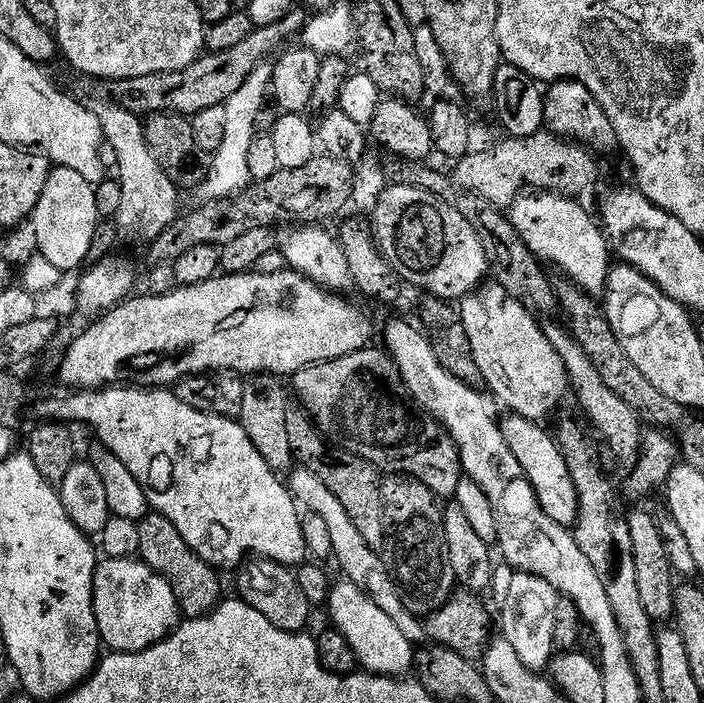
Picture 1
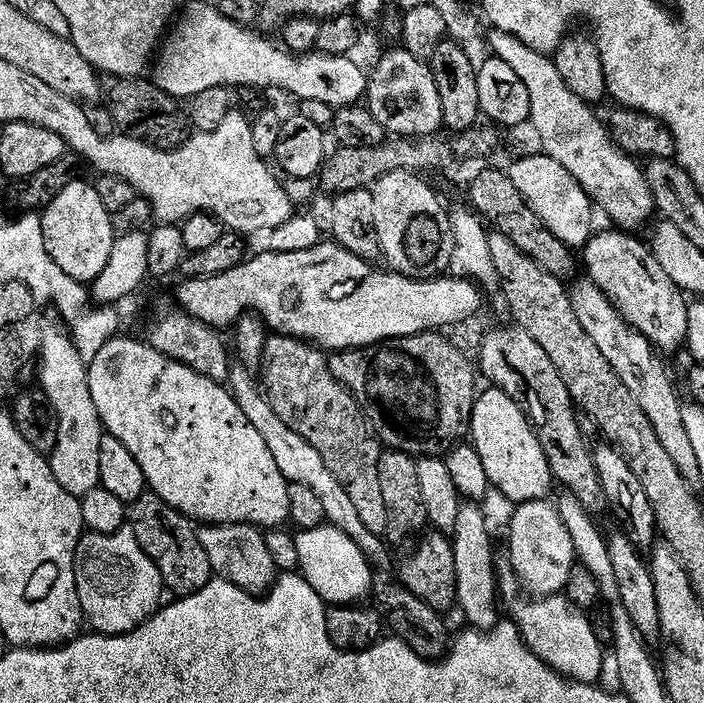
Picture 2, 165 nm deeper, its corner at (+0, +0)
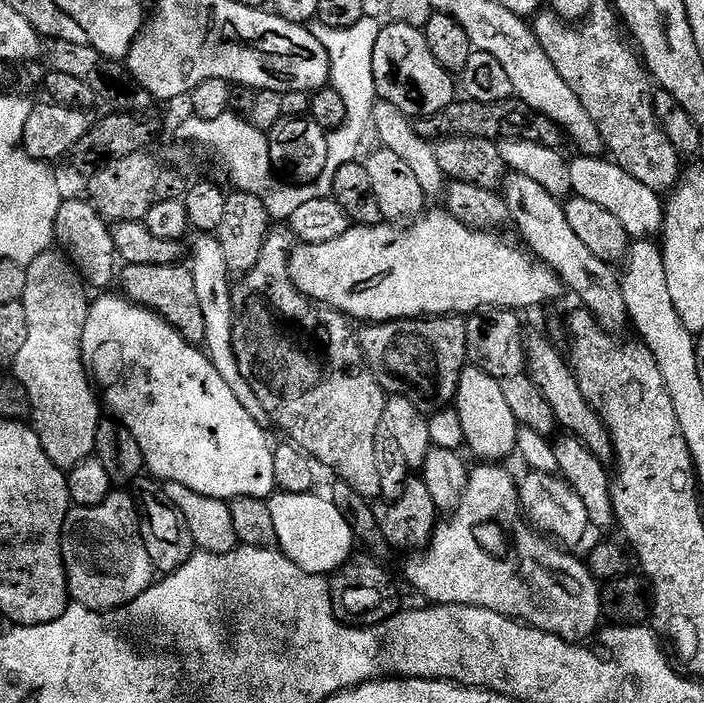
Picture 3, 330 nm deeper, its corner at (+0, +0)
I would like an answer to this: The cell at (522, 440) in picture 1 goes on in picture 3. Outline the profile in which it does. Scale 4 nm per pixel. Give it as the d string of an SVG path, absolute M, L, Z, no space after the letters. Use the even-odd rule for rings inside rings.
M475 366L465 367L456 387L454 407L458 418L462 418L462 430L467 451L472 451L480 462L504 462L515 453L516 439L521 425L516 423L514 410L502 394L502 386L490 374Z

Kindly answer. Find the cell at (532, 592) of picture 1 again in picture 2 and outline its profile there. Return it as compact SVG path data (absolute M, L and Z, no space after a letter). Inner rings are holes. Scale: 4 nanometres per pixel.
M535 500L515 505L512 525L508 532L508 556L516 579L533 597L543 598L563 593L570 582L570 574L578 561L566 524L559 516L557 505Z

